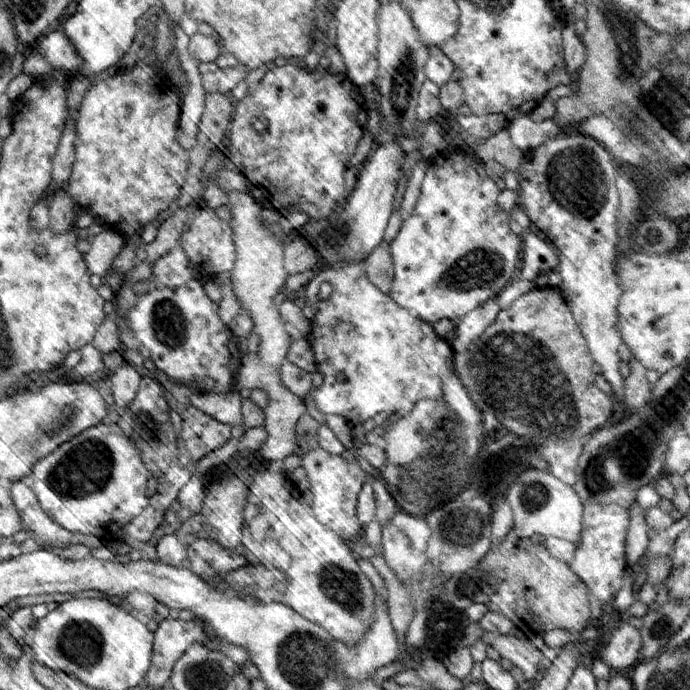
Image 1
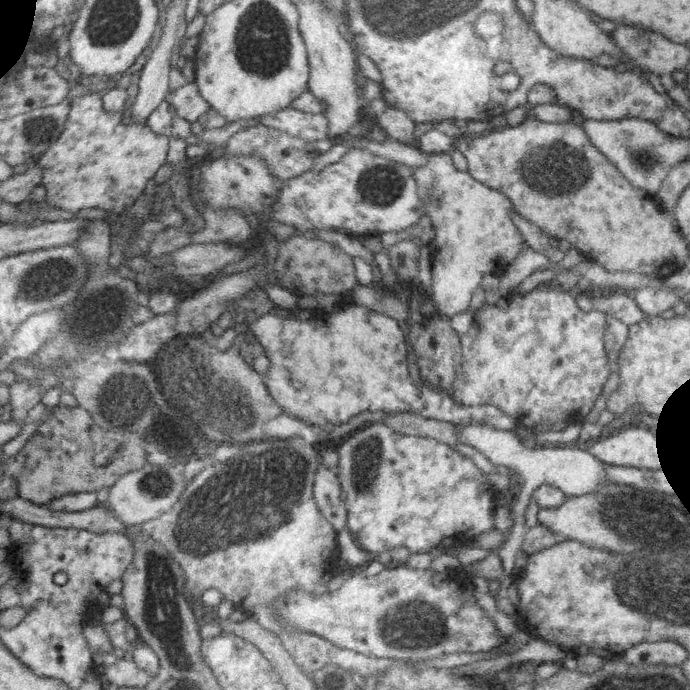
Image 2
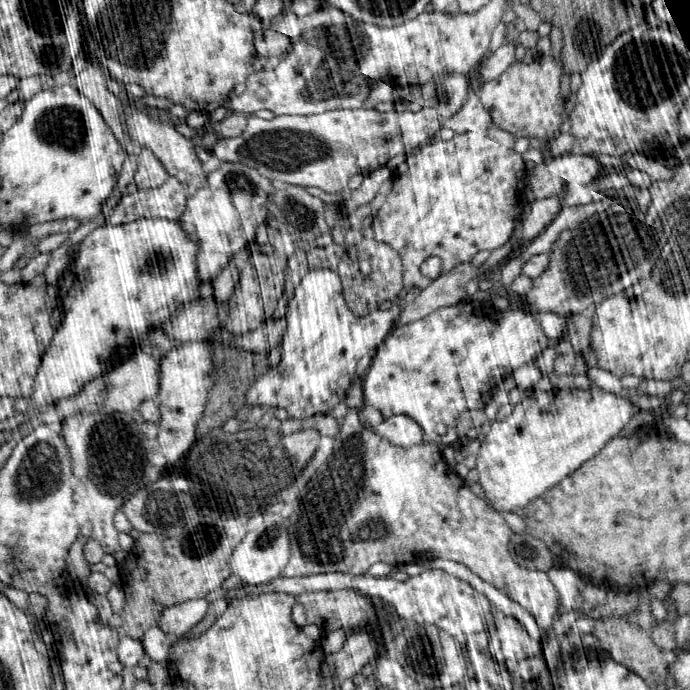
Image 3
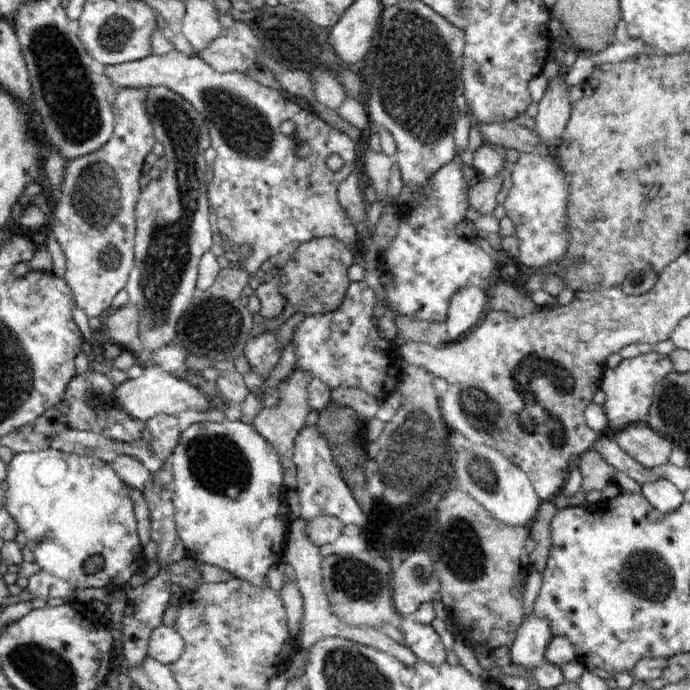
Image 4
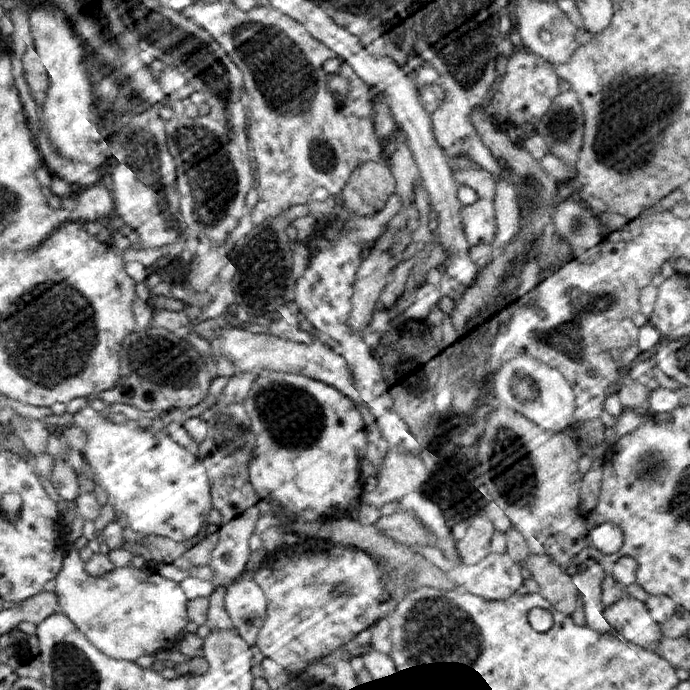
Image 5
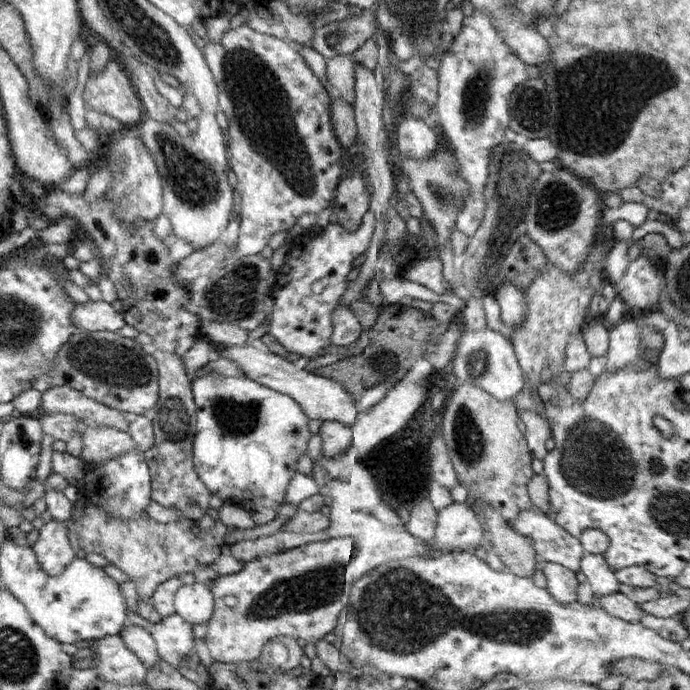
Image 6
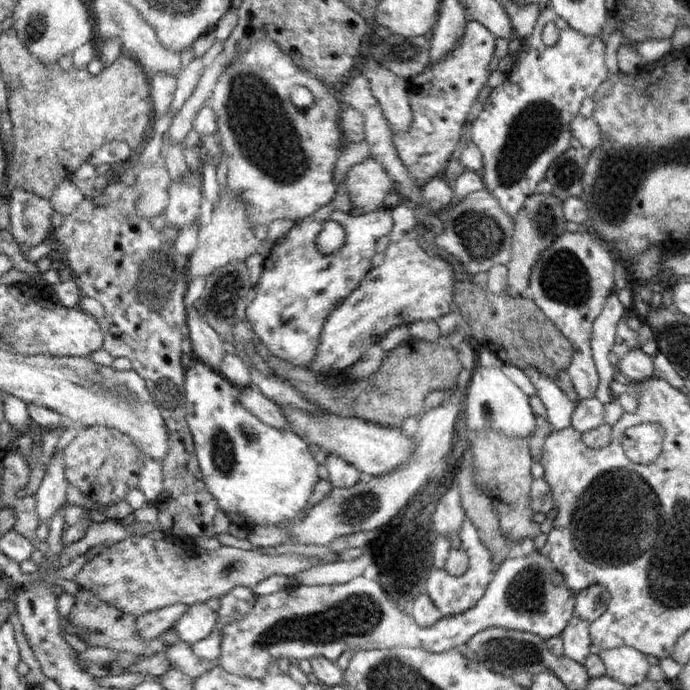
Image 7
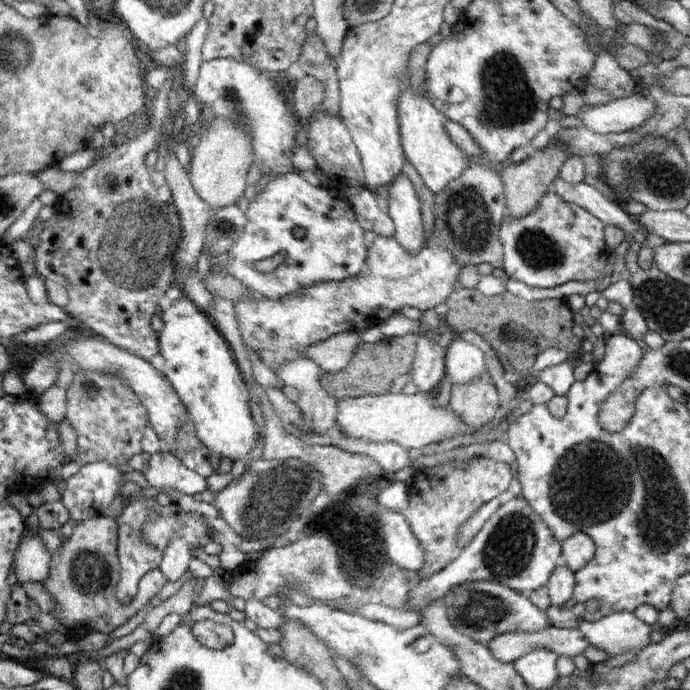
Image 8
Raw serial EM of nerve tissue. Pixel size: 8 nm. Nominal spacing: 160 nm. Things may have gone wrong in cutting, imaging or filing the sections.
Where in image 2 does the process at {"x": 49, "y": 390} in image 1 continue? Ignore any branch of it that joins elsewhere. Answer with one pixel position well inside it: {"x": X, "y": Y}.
{"x": 331, "y": 62}

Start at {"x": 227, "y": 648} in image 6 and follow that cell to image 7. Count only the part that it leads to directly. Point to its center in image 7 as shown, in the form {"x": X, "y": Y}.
{"x": 306, "y": 621}

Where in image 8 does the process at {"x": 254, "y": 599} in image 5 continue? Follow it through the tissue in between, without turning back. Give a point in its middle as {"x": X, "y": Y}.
{"x": 174, "y": 562}

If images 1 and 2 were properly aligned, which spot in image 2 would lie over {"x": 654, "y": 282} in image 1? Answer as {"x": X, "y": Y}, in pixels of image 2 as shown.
{"x": 295, "y": 668}

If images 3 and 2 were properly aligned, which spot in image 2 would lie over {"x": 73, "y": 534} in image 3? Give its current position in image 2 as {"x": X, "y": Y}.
{"x": 12, "y": 363}

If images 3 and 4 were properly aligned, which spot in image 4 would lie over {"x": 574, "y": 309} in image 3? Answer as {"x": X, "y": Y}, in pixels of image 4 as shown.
{"x": 443, "y": 124}

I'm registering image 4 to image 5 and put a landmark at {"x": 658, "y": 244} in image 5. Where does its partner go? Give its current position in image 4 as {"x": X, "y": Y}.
{"x": 616, "y": 320}

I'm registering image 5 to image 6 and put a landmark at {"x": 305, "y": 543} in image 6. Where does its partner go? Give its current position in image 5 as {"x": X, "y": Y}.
{"x": 363, "y": 543}

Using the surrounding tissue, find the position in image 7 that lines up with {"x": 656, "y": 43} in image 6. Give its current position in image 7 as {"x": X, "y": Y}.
{"x": 678, "y": 115}

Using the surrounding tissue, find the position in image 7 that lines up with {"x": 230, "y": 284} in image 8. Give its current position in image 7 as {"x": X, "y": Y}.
{"x": 243, "y": 330}

